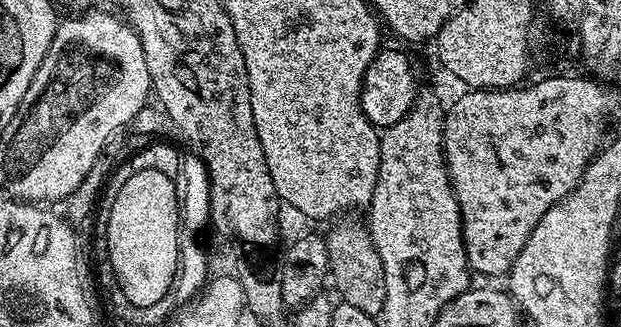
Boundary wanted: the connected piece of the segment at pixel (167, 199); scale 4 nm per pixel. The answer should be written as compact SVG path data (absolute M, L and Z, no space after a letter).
M158 169L135 171L135 175L125 180L119 195L115 195L115 203L111 203L107 219L107 255L111 259L115 279L131 305L147 307L153 301L163 299L165 285L169 285L169 277L173 277L173 257L177 257L177 241L181 236L183 230L178 182L170 174Z

